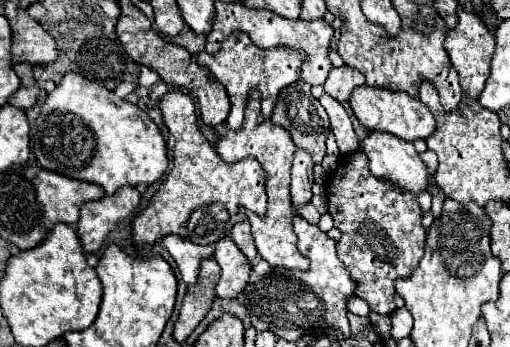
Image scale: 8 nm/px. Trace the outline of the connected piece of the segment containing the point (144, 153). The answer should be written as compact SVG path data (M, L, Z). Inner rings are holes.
M67 73L57 83L57 89L47 95L35 119L31 145L43 169L69 179L97 183L109 197L123 185L151 185L169 167L167 145L153 119L127 99L119 99L103 85L75 73Z

